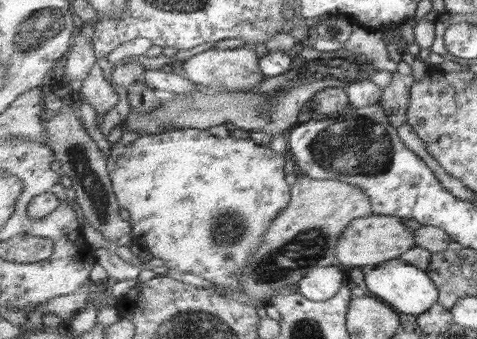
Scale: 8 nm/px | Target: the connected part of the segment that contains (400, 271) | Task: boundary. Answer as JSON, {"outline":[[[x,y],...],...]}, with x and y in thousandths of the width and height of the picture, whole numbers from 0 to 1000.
{"outline":[[[839,764],[803,773],[784,788],[759,788],[765,838],[784,876],[799,882],[851,932],[874,938],[897,923],[920,891],[920,847],[914,844],[904,811],[881,788],[864,785],[864,776]]]}

